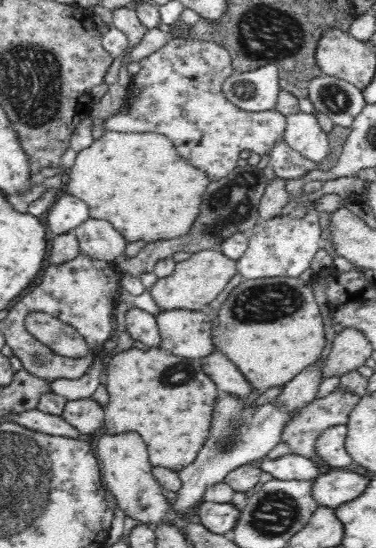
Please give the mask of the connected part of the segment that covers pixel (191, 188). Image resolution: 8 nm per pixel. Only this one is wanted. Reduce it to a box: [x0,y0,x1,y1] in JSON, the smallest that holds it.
[62,131,209,244]

